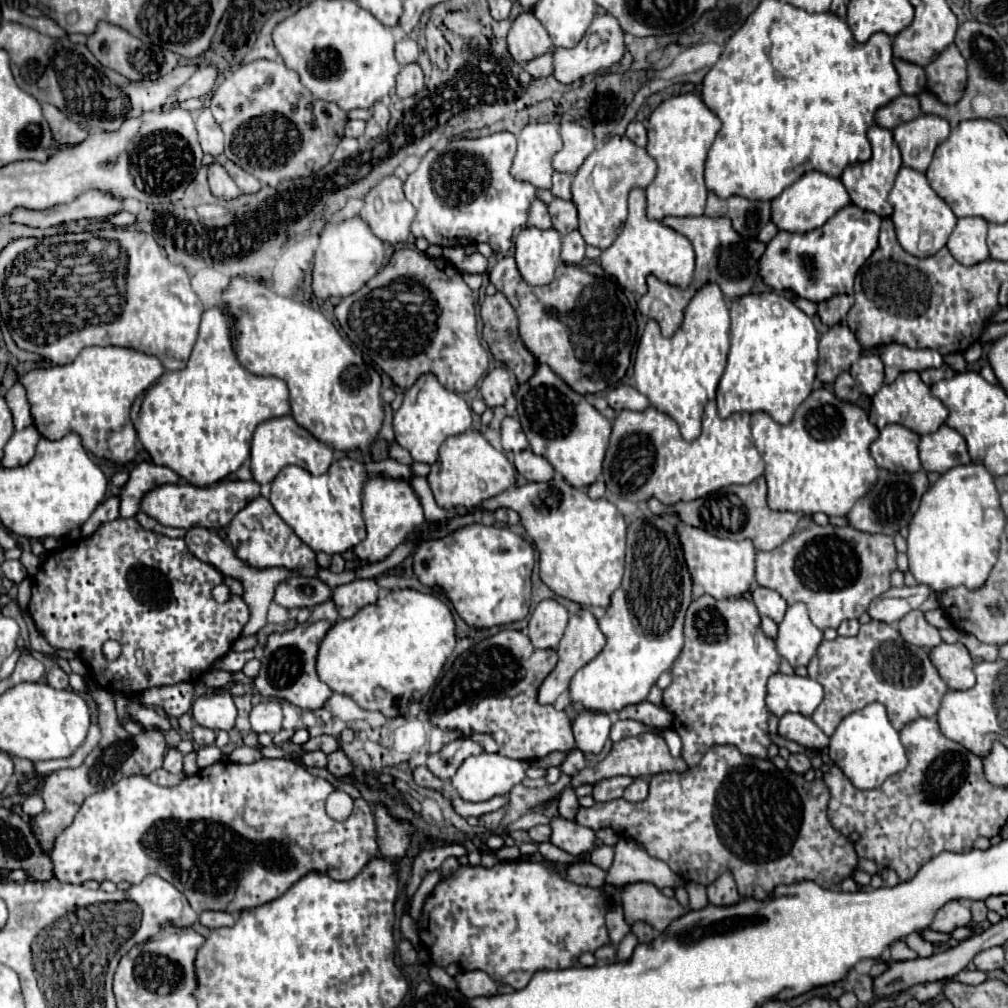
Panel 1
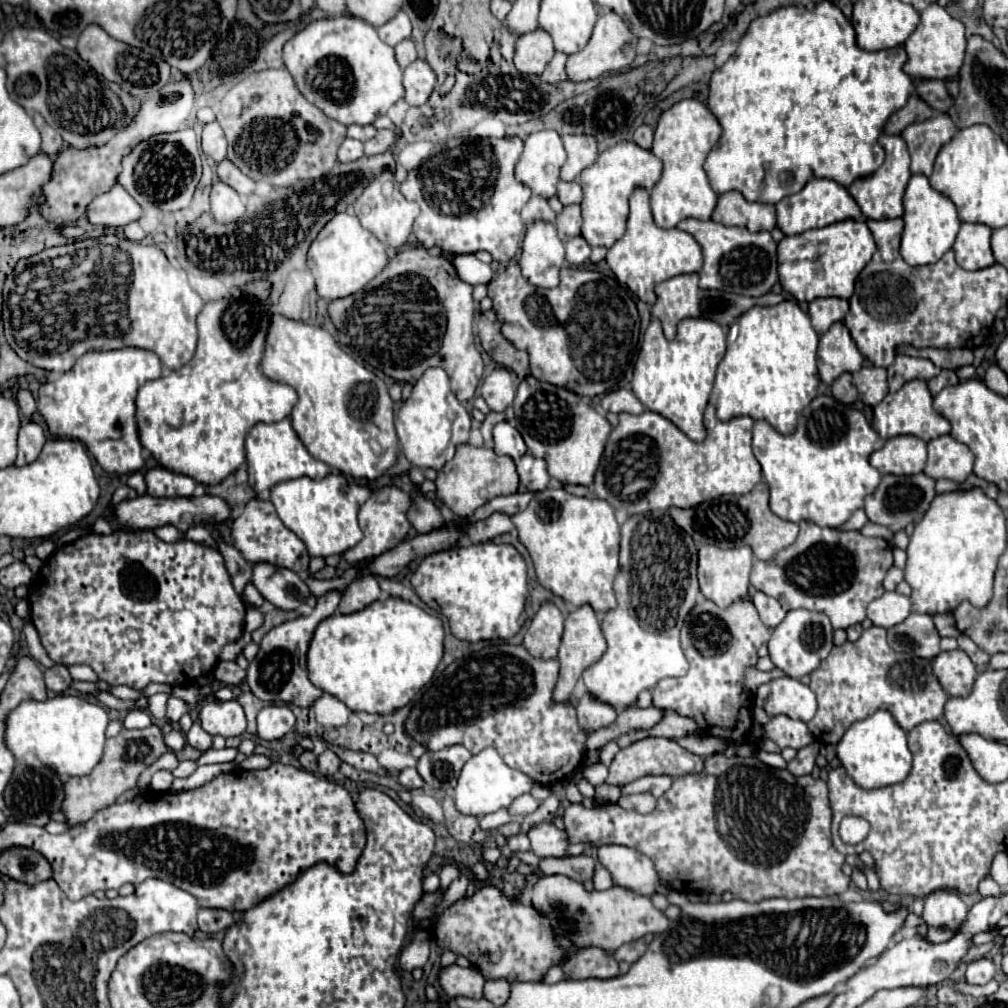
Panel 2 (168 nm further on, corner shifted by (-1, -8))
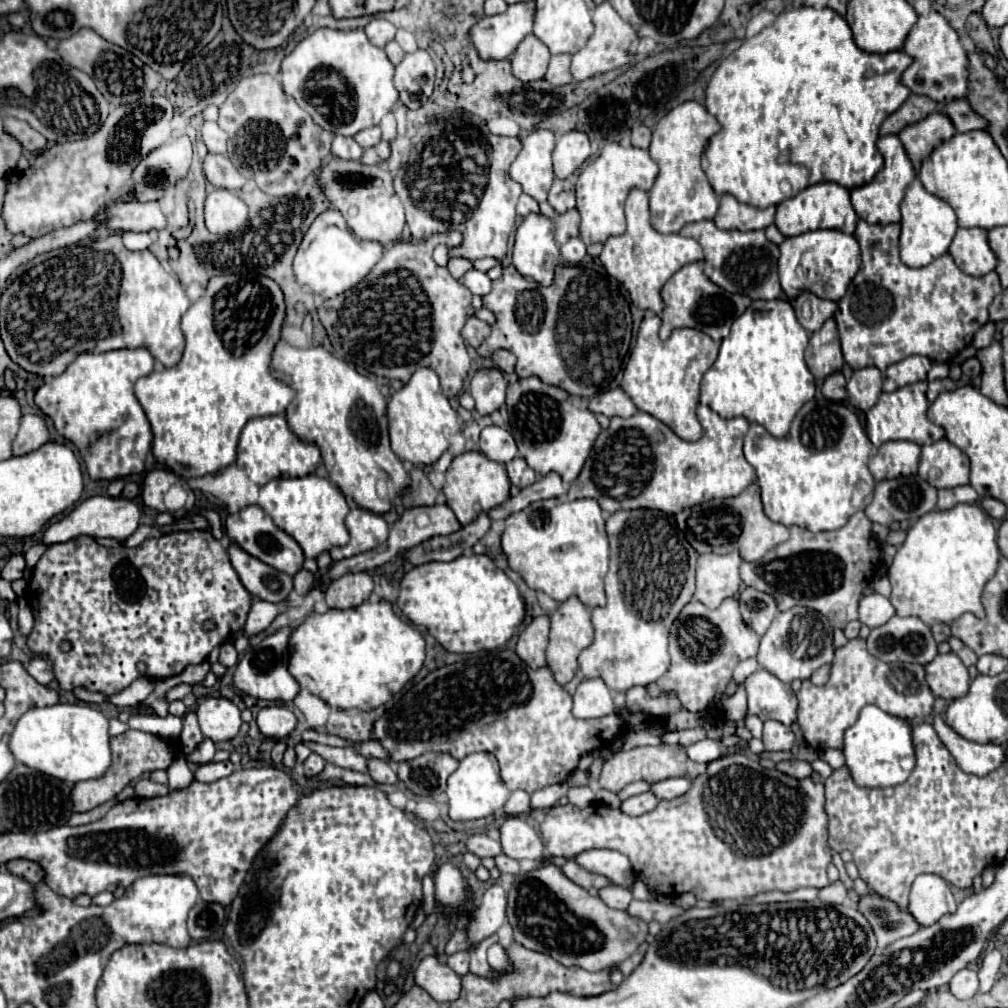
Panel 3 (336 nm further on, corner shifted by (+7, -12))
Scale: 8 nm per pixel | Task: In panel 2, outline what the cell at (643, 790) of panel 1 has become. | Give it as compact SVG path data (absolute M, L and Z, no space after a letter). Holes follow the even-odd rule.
M639 793L639 795L623 795L617 803L623 809L631 809L631 811L637 811L637 813L649 813L649 811L655 809L657 799L649 793Z

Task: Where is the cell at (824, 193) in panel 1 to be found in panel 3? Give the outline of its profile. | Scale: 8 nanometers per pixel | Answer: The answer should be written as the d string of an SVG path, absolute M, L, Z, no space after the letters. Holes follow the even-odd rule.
M823 181L823 183L817 183L817 185L809 185L799 195L779 203L777 215L775 215L775 225L779 227L779 231L785 237L801 235L801 233L815 231L815 229L837 229L837 231L843 231L843 233L851 235L855 231L855 225L857 225L857 213L851 205L849 189L841 187L839 183Z

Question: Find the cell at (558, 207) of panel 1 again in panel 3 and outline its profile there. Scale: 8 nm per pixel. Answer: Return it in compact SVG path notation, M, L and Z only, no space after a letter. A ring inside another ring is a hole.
M571 209L571 211L563 213L563 215L557 215L555 217L555 225L557 225L555 241L559 245L563 245L563 243L567 243L567 239L579 237L579 221L581 221L581 217L579 217L577 209Z

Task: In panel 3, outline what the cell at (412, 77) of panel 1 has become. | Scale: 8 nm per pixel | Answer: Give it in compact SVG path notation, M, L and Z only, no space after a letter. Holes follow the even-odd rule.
M417 49L395 67L395 87L399 99L409 109L419 109L433 93L435 63L425 49Z

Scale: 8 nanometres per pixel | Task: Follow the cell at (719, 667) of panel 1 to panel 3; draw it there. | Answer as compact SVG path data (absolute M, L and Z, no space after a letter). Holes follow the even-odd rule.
M697 599L689 601L675 619L669 635L671 665L665 675L649 685L651 695L659 691L675 691L679 701L689 711L705 711L713 705L717 693L725 691L733 677L733 669L739 661L755 657L759 647L759 635L743 623L739 615L737 599L725 599L717 609L709 609Z

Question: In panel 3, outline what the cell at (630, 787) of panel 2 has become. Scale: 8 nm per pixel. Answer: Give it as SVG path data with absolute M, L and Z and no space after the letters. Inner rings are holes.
M673 777L673 779L663 779L659 783L651 785L651 791L659 797L659 799L675 799L681 797L689 791L691 781L685 777Z

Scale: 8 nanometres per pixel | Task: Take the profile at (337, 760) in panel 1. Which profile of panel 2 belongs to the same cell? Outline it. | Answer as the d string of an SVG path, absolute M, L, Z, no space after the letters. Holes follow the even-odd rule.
M325 749L321 755L319 755L319 773L325 775L325 777L333 777L333 773L339 769L341 761L339 757L331 751L331 749Z

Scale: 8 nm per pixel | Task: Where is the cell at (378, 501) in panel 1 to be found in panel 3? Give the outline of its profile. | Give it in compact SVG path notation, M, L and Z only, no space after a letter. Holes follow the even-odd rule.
M355 507L345 517L345 527L349 529L349 543L343 547L333 547L329 551L333 561L353 557L365 551L371 551L387 541L389 525L381 515L375 515L371 511L365 511L361 507Z

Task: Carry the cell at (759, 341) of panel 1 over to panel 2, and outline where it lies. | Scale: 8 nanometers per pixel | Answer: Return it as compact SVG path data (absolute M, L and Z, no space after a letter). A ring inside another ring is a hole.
M793 301L761 307L755 305L735 319L727 335L727 353L717 367L713 403L717 417L729 421L747 415L765 419L779 433L795 431L797 415L817 397L817 341L809 317Z

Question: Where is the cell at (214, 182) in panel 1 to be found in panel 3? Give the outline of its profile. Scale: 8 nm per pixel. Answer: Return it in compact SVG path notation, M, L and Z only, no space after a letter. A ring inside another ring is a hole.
M215 189L205 201L205 225L215 235L239 231L249 221L249 209L241 197L227 189Z

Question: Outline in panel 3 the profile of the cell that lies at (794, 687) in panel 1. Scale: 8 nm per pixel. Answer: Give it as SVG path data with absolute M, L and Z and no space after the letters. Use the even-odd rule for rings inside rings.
M757 669L745 679L745 691L749 699L749 713L761 721L775 719L783 725L791 725L797 715L797 697L789 683L779 681L767 669Z

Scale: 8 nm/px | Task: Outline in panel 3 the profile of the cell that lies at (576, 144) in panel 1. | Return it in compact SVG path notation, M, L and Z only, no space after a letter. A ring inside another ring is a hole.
M583 131L563 133L553 151L553 171L559 179L567 179L591 155L589 137Z

